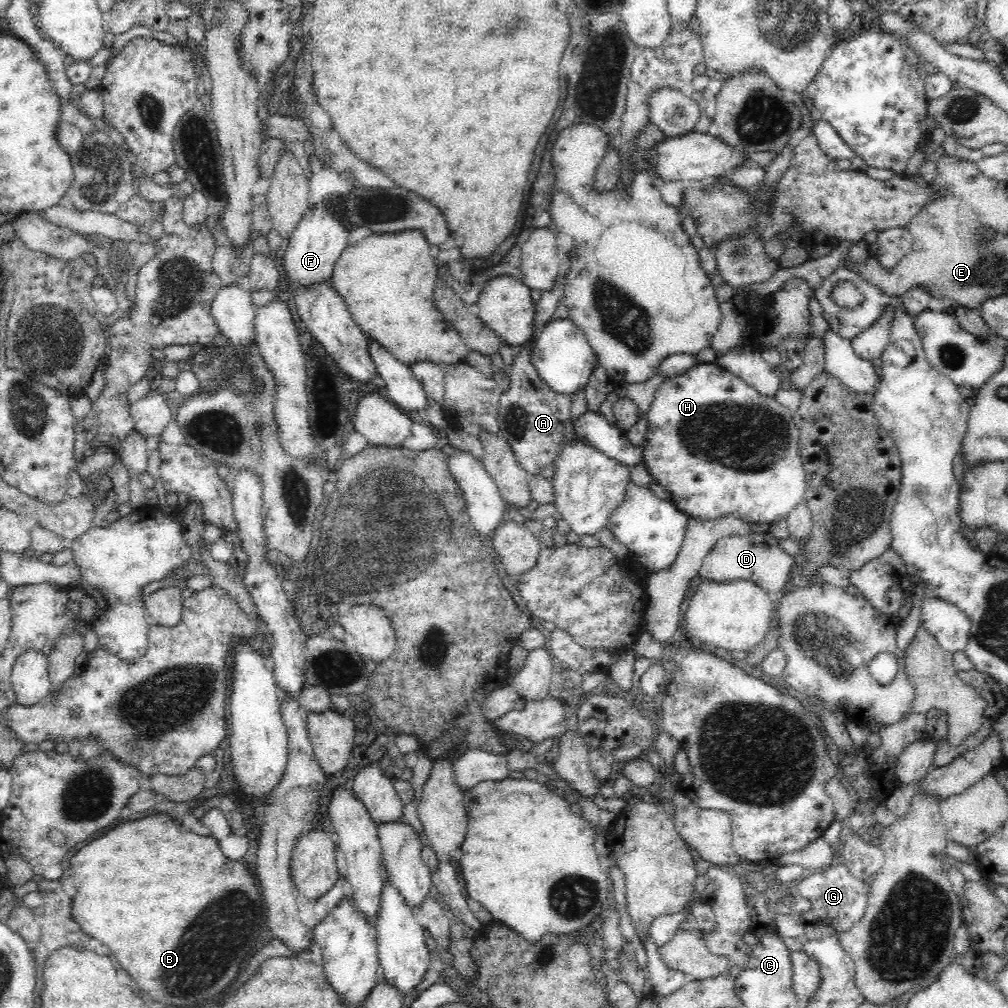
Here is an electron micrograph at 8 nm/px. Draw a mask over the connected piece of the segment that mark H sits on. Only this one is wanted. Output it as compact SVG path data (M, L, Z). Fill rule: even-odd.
M716 362L698 363L690 370L670 378L667 378L655 391L654 400L647 411L647 432L642 444L643 461L653 481L660 484L672 496L672 503L681 512L690 518L703 522L715 521L718 518L736 516L754 529L765 529L772 523L786 519L786 516L796 506L805 501L805 471L799 452L799 430L794 422L794 413L782 406L774 397L769 397L758 392L753 386L745 383L738 375L734 375L728 369L722 368Z

